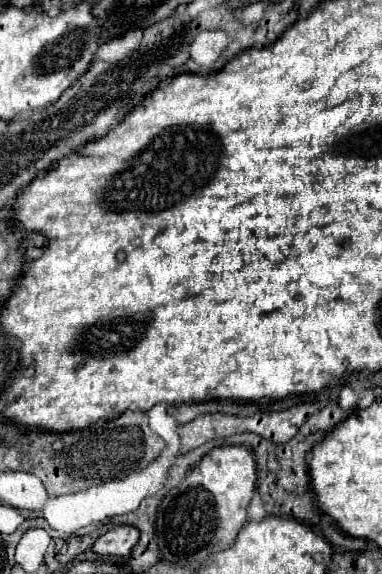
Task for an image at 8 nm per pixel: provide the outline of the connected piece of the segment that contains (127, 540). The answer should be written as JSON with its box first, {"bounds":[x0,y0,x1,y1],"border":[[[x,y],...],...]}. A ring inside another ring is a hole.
{"bounds":[92,524,140,556],"border":[[[122,524],[118,528],[112,528],[106,534],[102,534],[94,542],[92,550],[98,554],[104,554],[104,556],[126,556],[134,548],[138,538],[140,538],[140,530],[136,526]]]}

